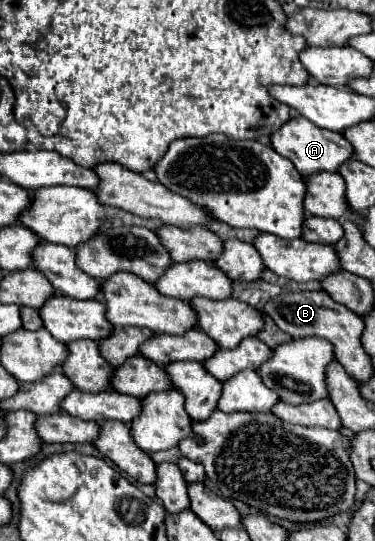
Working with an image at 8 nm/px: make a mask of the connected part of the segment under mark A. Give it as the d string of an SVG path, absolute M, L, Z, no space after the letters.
M292 115L276 133L272 133L270 145L276 153L290 159L294 163L296 171L304 177L318 173L318 171L336 171L346 159L354 157L352 145L342 137L342 133L336 133L330 129L320 129L318 125L312 125L312 121L308 121L300 115Z

